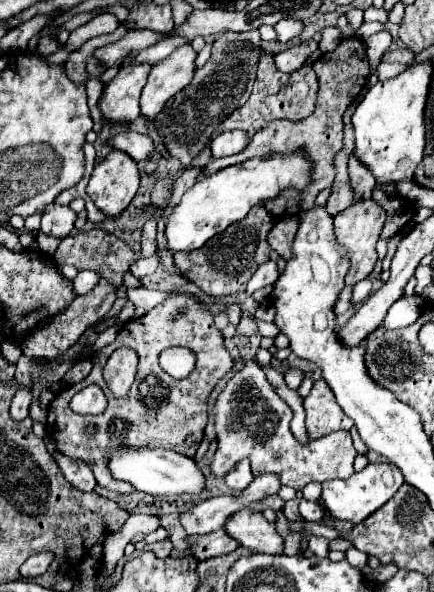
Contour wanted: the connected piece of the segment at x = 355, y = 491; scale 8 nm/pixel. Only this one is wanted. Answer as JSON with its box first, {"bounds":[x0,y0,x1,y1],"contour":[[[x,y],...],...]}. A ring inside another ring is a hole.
{"bounds":[322,462,404,524],"contour":[[[370,462],[362,472],[356,472],[346,480],[322,482],[322,498],[324,498],[324,506],[330,510],[332,516],[358,524],[366,516],[376,512],[380,506],[384,506],[398,492],[398,488],[402,484],[404,484],[404,476],[400,474],[400,468],[396,468],[390,462],[386,462],[386,464],[372,464]]]}

